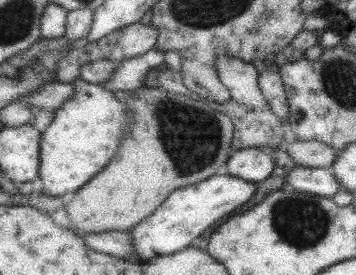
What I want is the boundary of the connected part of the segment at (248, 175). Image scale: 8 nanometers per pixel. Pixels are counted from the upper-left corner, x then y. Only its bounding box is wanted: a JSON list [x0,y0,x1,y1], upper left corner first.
[225,148,274,183]

